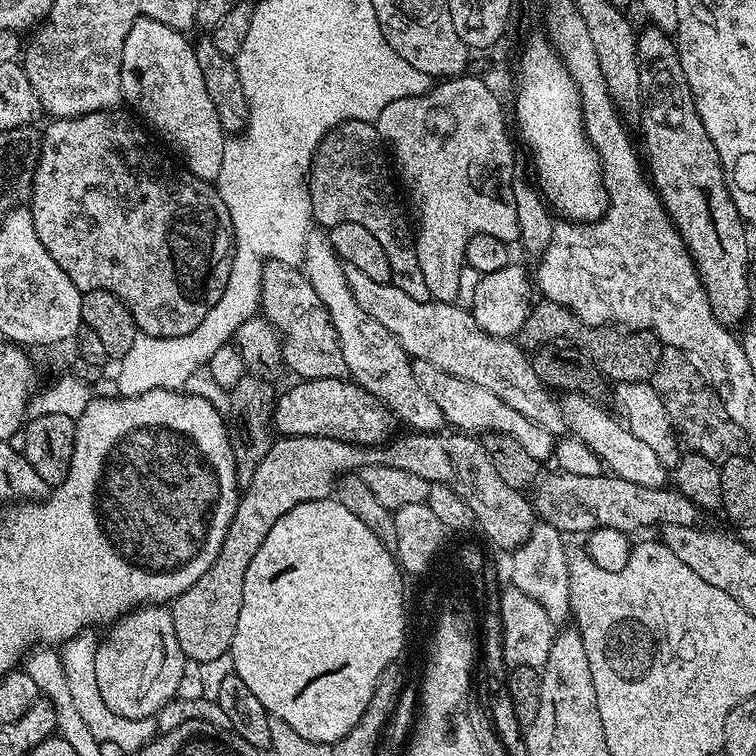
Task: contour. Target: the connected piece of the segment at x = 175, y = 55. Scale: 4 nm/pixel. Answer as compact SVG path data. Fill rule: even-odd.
M145 16L136 20L134 26L130 26L130 34L126 34L126 42L122 46L120 55L120 94L123 103L125 105L128 103L127 107L137 117L145 116L156 127L157 134L180 151L179 159L183 167L198 178L215 182L218 178L218 170L222 170L226 133L222 122L218 122L218 110L214 110L214 102L210 102L210 94L206 94L202 66L198 66L193 41L188 39L185 33L175 32L170 26L157 20Z

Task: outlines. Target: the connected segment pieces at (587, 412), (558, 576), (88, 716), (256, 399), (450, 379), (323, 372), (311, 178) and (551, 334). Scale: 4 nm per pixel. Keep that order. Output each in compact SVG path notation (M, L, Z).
M565 391L558 400L560 406L560 413L564 416L564 423L567 429L571 432L573 437L576 437L586 446L592 448L594 454L601 460L603 467L607 469L613 476L617 476L620 479L625 479L626 482L637 483L642 487L665 487L666 481L669 479L669 469L662 462L658 462L658 454L654 454L654 450L650 450L650 446L646 446L646 442L641 442L639 438L634 438L632 431L628 429L627 423L623 419L611 416L607 412L603 403L592 400L588 395L584 395L581 392L569 392Z
M538 522L532 528L530 538L511 553L512 580L518 590L530 594L550 614L554 622L569 619L572 608L570 578L568 577L569 549L564 549L565 537L554 526Z
M93 631L80 632L75 638L65 641L60 650L63 658L63 669L69 683L70 698L73 699L74 706L77 707L78 714L82 717L82 722L86 723L87 729L97 741L117 743L118 747L125 753L137 753L148 741L153 739L156 732L155 723L152 720L125 720L121 715L110 710L106 706L106 702L103 702L94 671L94 654L98 638L91 632Z
M245 374L238 384L230 389L230 408L226 411L230 417L228 437L236 463L236 483L240 486L247 486L254 478L254 470L258 470L262 458L270 454L274 439L278 388L264 379L268 378L260 374Z
M413 360L412 369L420 385L426 390L426 394L430 394L434 406L438 406L438 410L442 410L445 421L449 425L452 424L453 429L464 434L485 434L487 432L508 434L510 437L516 438L518 442L522 442L523 449L539 462L553 459L553 433L530 422L530 418L526 418L526 414L518 414L518 410L506 406L506 402L502 402L502 398L498 398L498 394L486 390L486 386L478 386L478 382L466 382L454 374L446 374L446 370L438 370L438 366L425 360Z
M269 260L263 268L260 277L262 286L261 311L265 319L271 321L283 336L281 343L281 357L285 367L287 366L299 379L317 380L318 378L345 378L348 376L346 358L342 358L342 346L338 342L338 334L334 330L334 322L318 294L314 292L314 286L296 266L278 263L277 260Z
M348 120L338 125L324 135L324 141L316 147L316 154L312 157L312 171L308 173L307 183L312 218L324 230L330 230L342 222L358 222L358 226L366 226L366 230L370 230L370 234L382 242L386 258L390 258L391 284L398 286L402 294L414 298L414 302L426 302L432 299L432 295L426 287L422 265L418 263L414 224L410 216L408 221L404 213L405 201L402 196L400 201L396 193L392 172L394 168L390 163L390 153L375 123Z
M541 299L533 303L526 322L522 322L518 343L525 352L532 354L539 348L555 345L558 342L555 340L561 340L561 345L584 352L596 364L601 374L616 384L651 381L662 347L660 339L650 331L625 330L619 326L591 328L570 310L566 310L566 306L558 306L558 302Z

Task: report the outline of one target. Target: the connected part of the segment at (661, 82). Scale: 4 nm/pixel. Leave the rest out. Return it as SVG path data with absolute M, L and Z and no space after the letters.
M648 26L636 38L636 53L640 59L640 77L642 78L642 102L644 111L639 125L644 126L644 150L646 168L650 173L652 187L660 195L672 225L680 232L692 261L696 264L696 273L700 275L702 286L706 290L706 298L710 302L710 310L723 323L729 326L740 326L749 317L748 307L752 304L752 288L748 285L748 236L744 220L732 201L732 189L724 177L724 167L718 158L718 150L714 150L714 142L710 142L710 134L706 134L706 126L702 126L702 118L698 118L698 110L694 106L694 94L690 90L690 82L686 82L686 74L682 71L682 58L678 58L676 41L667 32L655 26Z

